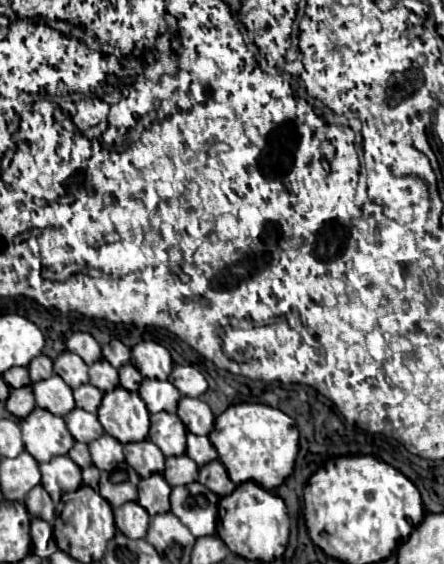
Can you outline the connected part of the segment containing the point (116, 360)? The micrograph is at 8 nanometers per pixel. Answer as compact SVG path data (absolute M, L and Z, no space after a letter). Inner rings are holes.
M112 340L110 344L102 346L102 356L114 366L120 368L124 364L130 362L130 350L120 342L120 340Z

